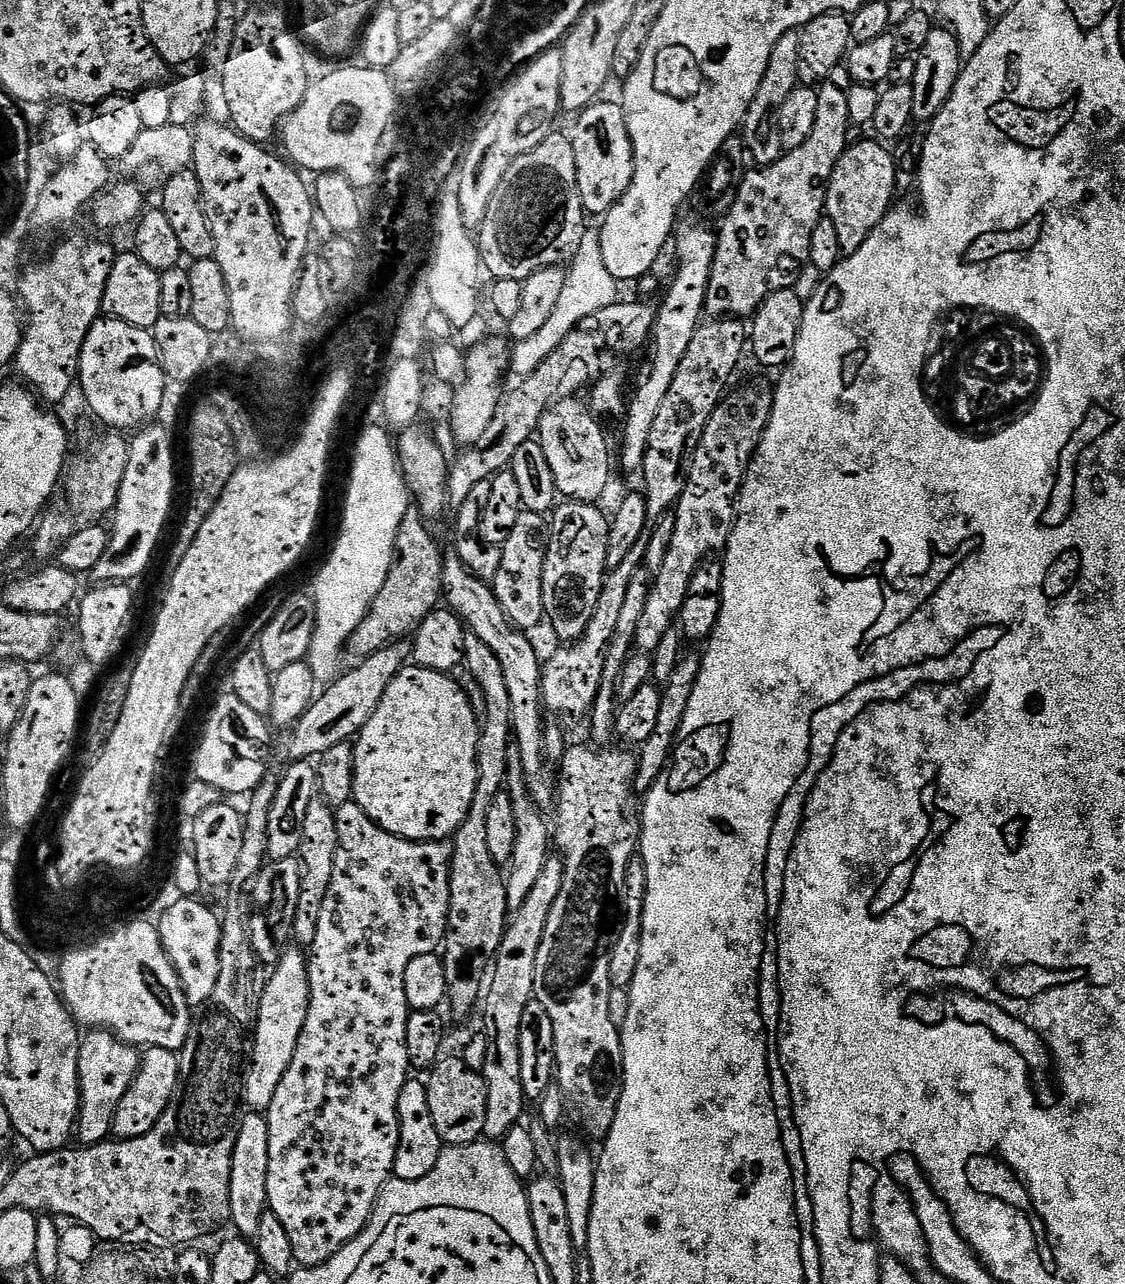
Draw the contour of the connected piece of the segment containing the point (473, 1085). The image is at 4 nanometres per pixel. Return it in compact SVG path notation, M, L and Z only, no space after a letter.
M442 1058L427 1073L426 1083L430 1098L430 1114L438 1129L441 1145L475 1144L484 1135L486 1123L487 1083L483 1075L466 1066L463 1059Z

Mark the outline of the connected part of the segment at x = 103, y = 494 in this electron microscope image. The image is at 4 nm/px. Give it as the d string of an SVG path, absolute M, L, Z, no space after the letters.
M90 416L80 419L74 428L74 444L78 446L78 460L74 466L69 467L65 482L64 491L68 496L71 513L84 519L85 523L94 524L98 519L105 518L114 510L119 496L119 488L126 472L126 464L129 458L129 443L122 438L121 433L98 432L95 419Z

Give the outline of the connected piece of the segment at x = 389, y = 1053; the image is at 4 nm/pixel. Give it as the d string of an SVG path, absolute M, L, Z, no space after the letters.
M355 802L335 809L338 826L338 854L334 858L334 878L330 878L330 891L326 902L322 902L322 914L318 918L318 934L307 953L308 981L310 982L310 1002L306 1014L306 1026L298 1038L298 1050L294 1050L294 1062L290 1062L285 1077L274 1093L274 1100L267 1108L266 1119L269 1126L269 1174L266 1194L268 1208L285 1227L293 1247L293 1258L301 1268L322 1266L342 1246L356 1239L372 1217L376 1199L380 1191L393 1175L392 1167L398 1150L400 1127L398 1126L398 1094L410 1078L408 1051L406 1050L406 1026L410 1009L406 1002L406 966L422 954L436 952L443 945L444 932L448 929L448 875L452 869L452 846L448 840L403 840L401 836L382 830L364 813Z

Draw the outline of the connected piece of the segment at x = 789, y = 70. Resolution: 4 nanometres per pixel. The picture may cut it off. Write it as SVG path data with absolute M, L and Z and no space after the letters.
M799 31L788 32L774 46L774 54L770 54L770 62L766 66L766 74L762 74L762 82L758 86L758 94L754 102L750 102L748 113L744 115L742 133L752 156L759 167L768 168L780 159L784 152L782 134L778 134L778 110L786 103L786 97L794 94L800 84L798 78L798 46L800 45Z

